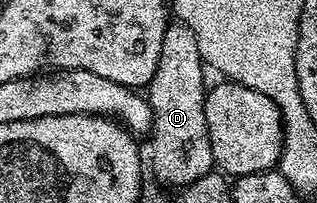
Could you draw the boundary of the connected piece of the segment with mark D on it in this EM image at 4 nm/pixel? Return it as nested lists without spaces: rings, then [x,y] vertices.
[[[180,24],[169,25],[163,36],[163,48],[159,48],[159,68],[155,68],[155,76],[147,87],[153,113],[147,162],[153,165],[154,176],[165,186],[186,186],[214,169],[205,115],[205,74],[207,67],[199,56],[195,32]]]

